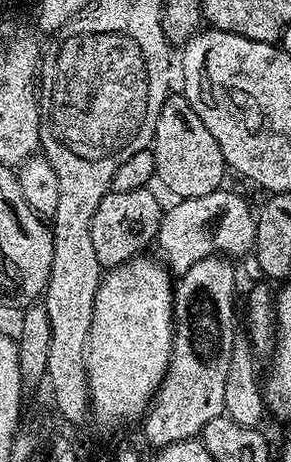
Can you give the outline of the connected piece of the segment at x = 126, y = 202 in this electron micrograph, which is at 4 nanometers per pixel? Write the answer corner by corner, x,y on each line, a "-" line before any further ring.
150,187
131,191
111,189
106,192
100,205
96,205
96,213
92,217
92,246
96,249
96,261
100,261
103,269
119,267
135,255
143,254
146,246
157,240
164,207
158,204
152,192

